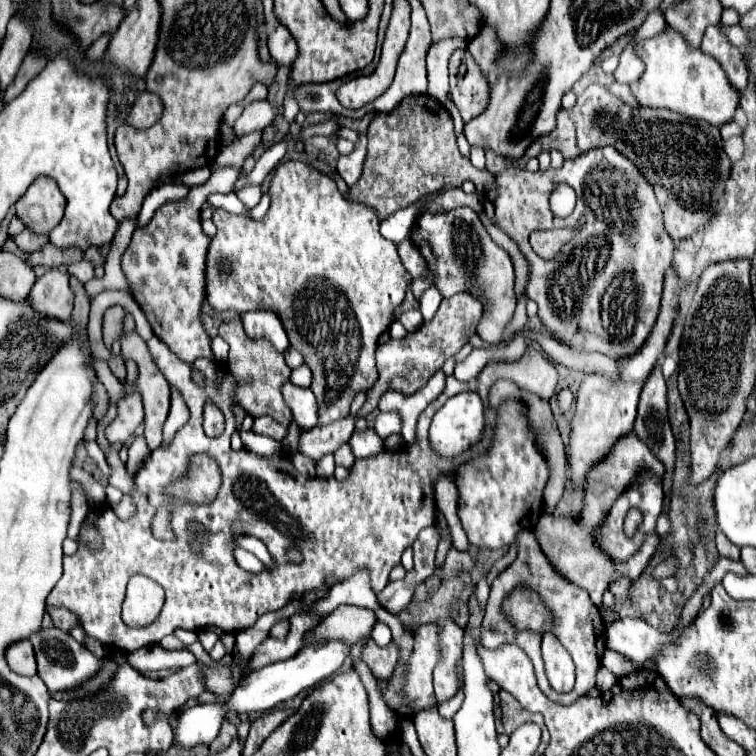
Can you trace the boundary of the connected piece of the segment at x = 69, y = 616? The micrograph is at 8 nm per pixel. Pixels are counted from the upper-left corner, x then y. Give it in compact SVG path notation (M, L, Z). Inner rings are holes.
M49 605L49 607L47 607L47 613L51 615L53 625L55 625L57 629L61 629L61 631L67 631L67 633L69 633L73 627L79 627L77 617L73 617L73 613L69 613L69 609L65 609L65 607Z

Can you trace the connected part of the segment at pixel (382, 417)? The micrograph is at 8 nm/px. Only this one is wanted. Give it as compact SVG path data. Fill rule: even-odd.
M393 411L393 413L379 413L377 415L377 421L375 421L375 431L381 439L385 439L391 431L393 433L399 433L401 431L401 419L399 415Z

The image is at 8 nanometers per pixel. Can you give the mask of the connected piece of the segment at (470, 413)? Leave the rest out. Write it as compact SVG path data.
M473 391L467 393L459 393L451 399L447 399L447 403L435 413L433 421L431 421L431 429L429 429L429 443L431 449L445 459L453 459L457 455L463 455L469 447L473 447L475 443L481 441L481 433L485 431L485 405L481 401L481 397Z

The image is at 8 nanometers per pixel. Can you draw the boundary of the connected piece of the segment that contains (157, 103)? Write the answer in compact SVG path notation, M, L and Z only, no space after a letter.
M143 91L137 95L137 99L133 103L133 107L127 115L127 123L135 129L147 129L159 121L161 113L163 113L161 99L149 91Z

